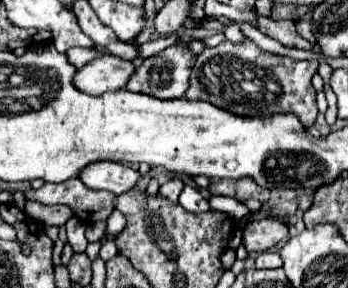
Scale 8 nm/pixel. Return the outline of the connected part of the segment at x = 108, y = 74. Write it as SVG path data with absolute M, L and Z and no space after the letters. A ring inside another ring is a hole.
M104 54L80 68L74 76L74 84L90 96L102 96L104 92L126 88L134 70L136 66L130 60Z

